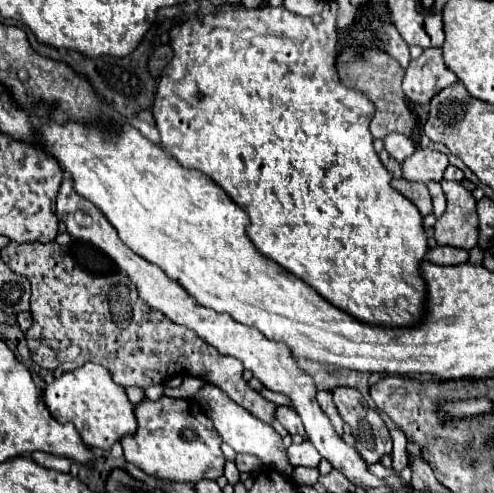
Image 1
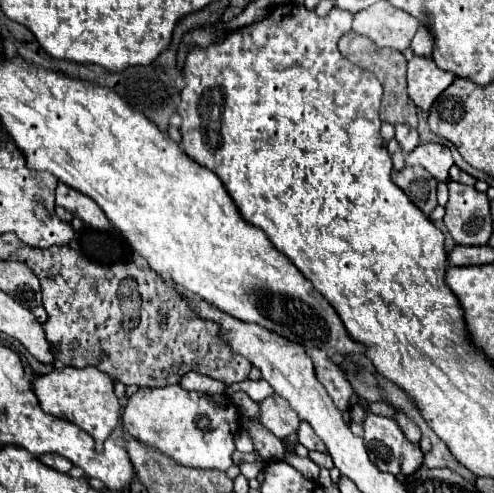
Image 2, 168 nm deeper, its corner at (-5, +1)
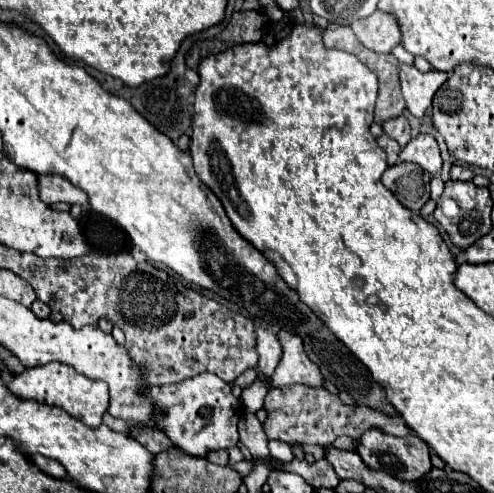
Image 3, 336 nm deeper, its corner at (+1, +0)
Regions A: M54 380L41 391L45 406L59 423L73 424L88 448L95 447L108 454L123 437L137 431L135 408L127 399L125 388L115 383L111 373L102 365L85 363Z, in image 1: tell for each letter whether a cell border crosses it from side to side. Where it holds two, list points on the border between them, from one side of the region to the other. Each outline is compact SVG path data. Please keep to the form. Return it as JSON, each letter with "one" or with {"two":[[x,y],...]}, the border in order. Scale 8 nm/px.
{"A":"one"}

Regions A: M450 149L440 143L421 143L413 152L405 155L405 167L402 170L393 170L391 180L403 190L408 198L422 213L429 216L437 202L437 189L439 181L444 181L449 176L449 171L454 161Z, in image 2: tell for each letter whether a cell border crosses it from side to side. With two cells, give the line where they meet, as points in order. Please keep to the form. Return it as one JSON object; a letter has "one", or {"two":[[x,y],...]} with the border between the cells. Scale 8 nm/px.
{"A":{"two":[[405,166],[421,165],[438,181]]}}

